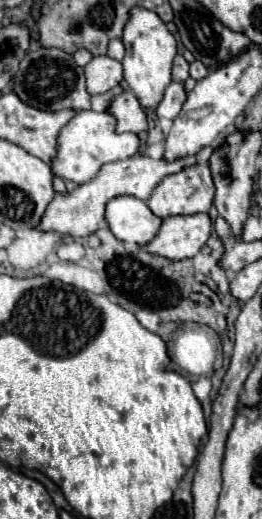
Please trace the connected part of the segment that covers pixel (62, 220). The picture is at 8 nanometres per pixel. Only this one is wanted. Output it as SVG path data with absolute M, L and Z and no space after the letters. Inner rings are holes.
M209 146L209 148L203 148L199 154L195 156L187 156L187 158L181 158L181 160L175 160L175 162L167 162L167 160L153 160L149 156L131 156L127 160L121 160L121 162L111 162L111 164L105 164L101 168L101 172L87 184L81 184L81 186L75 186L71 192L65 192L65 194L55 194L55 198L49 202L49 208L45 208L45 216L41 216L37 228L39 230L45 230L45 232L55 232L55 234L61 234L61 236L73 236L73 238L79 238L79 236L89 236L93 234L99 224L105 220L105 204L115 198L115 196L121 196L121 194L131 194L135 198L141 198L141 200L147 200L151 196L151 192L157 188L157 184L169 176L169 174L175 174L179 170L183 170L185 166L191 166L195 162L207 162L211 152L213 152L215 146Z

